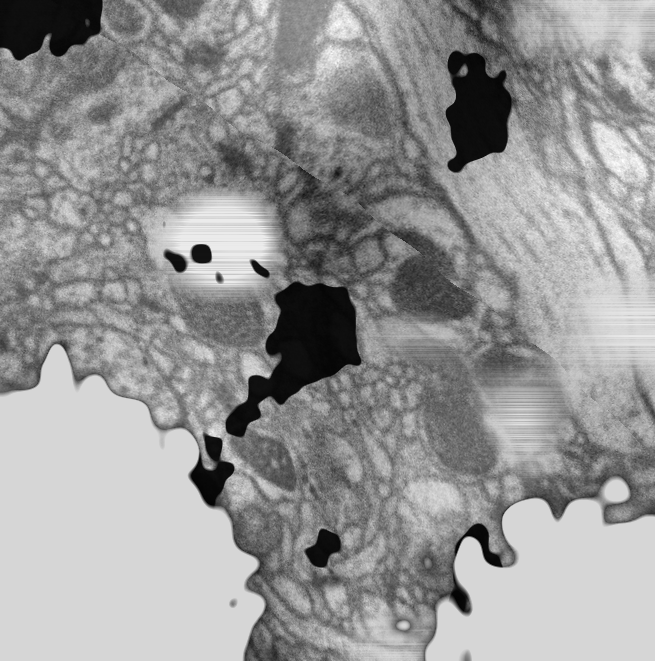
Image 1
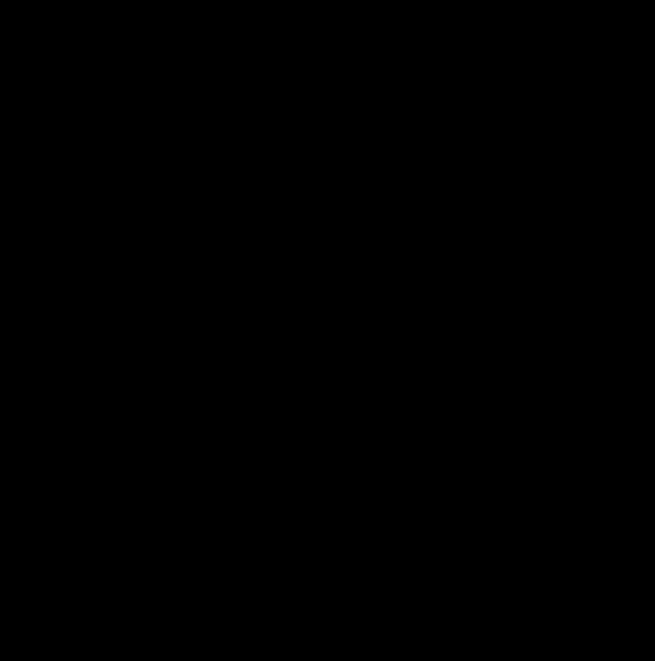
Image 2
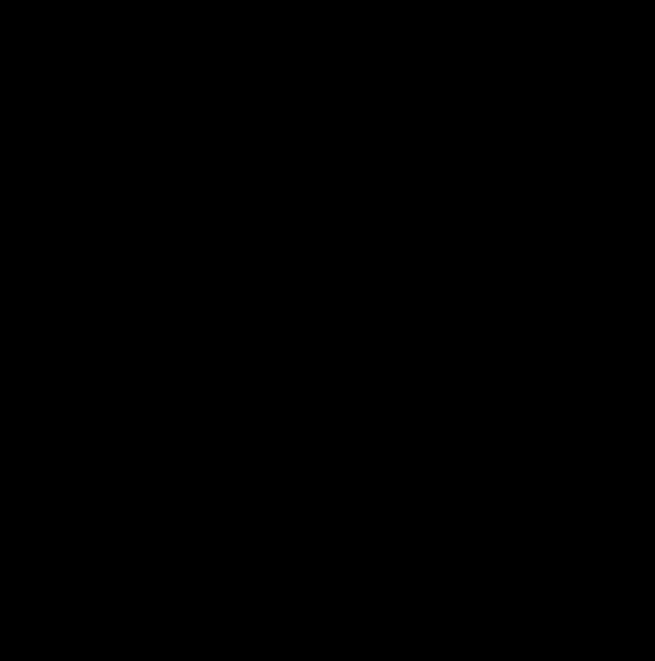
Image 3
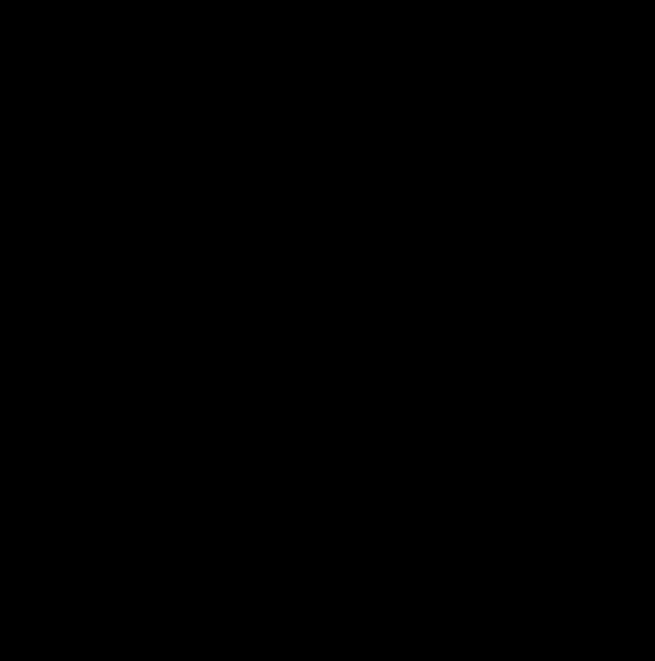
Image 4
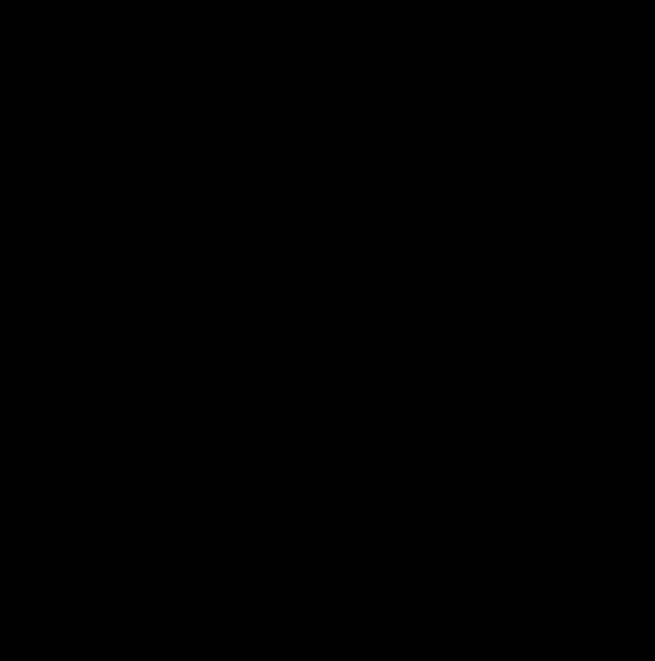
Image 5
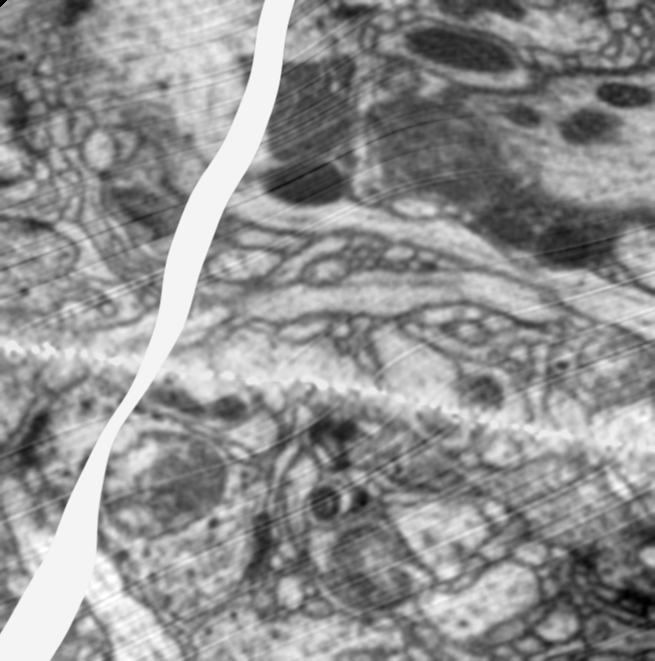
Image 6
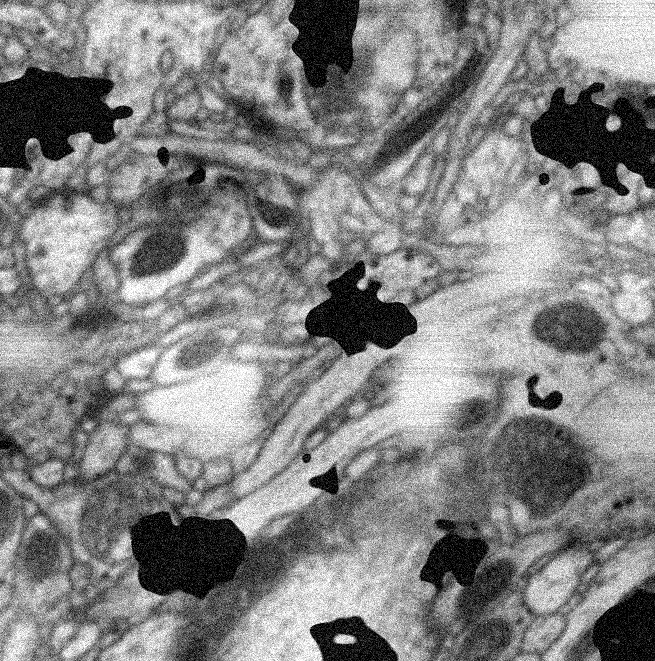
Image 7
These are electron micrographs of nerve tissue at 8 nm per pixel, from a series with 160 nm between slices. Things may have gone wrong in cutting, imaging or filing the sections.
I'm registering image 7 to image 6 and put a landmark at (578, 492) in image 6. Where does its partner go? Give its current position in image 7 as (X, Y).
(80, 388)

